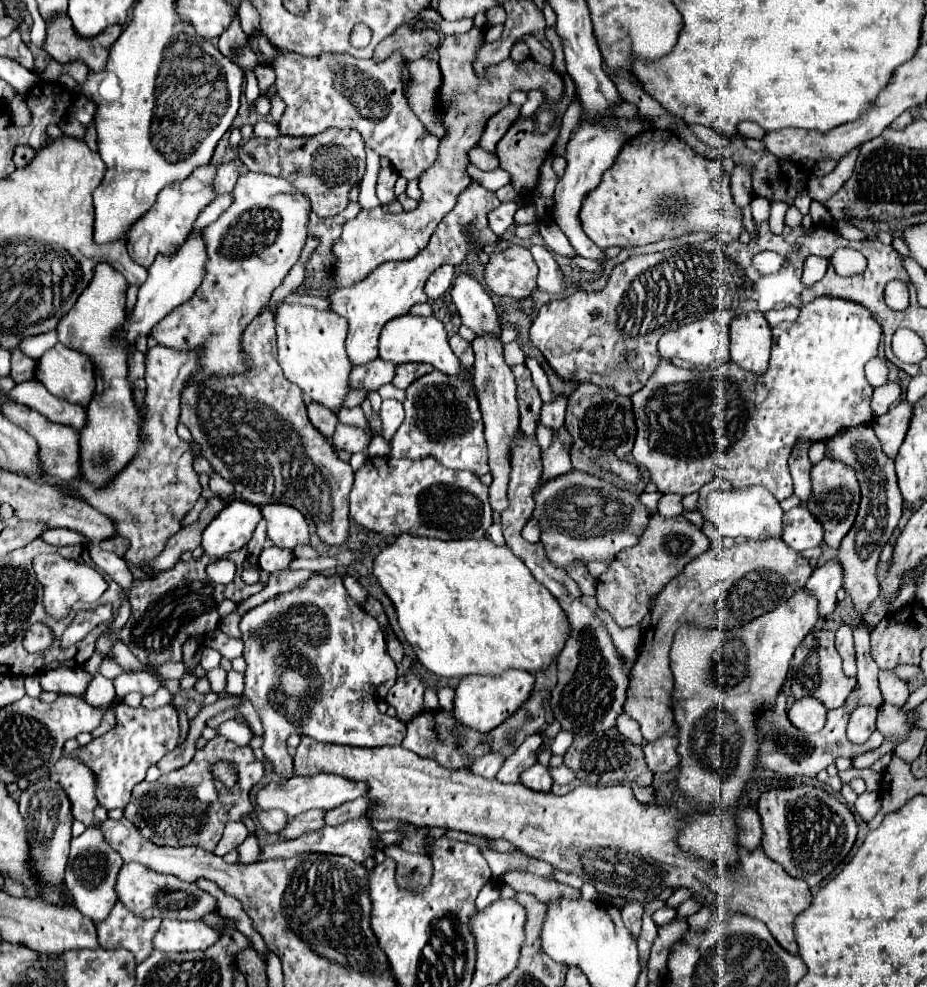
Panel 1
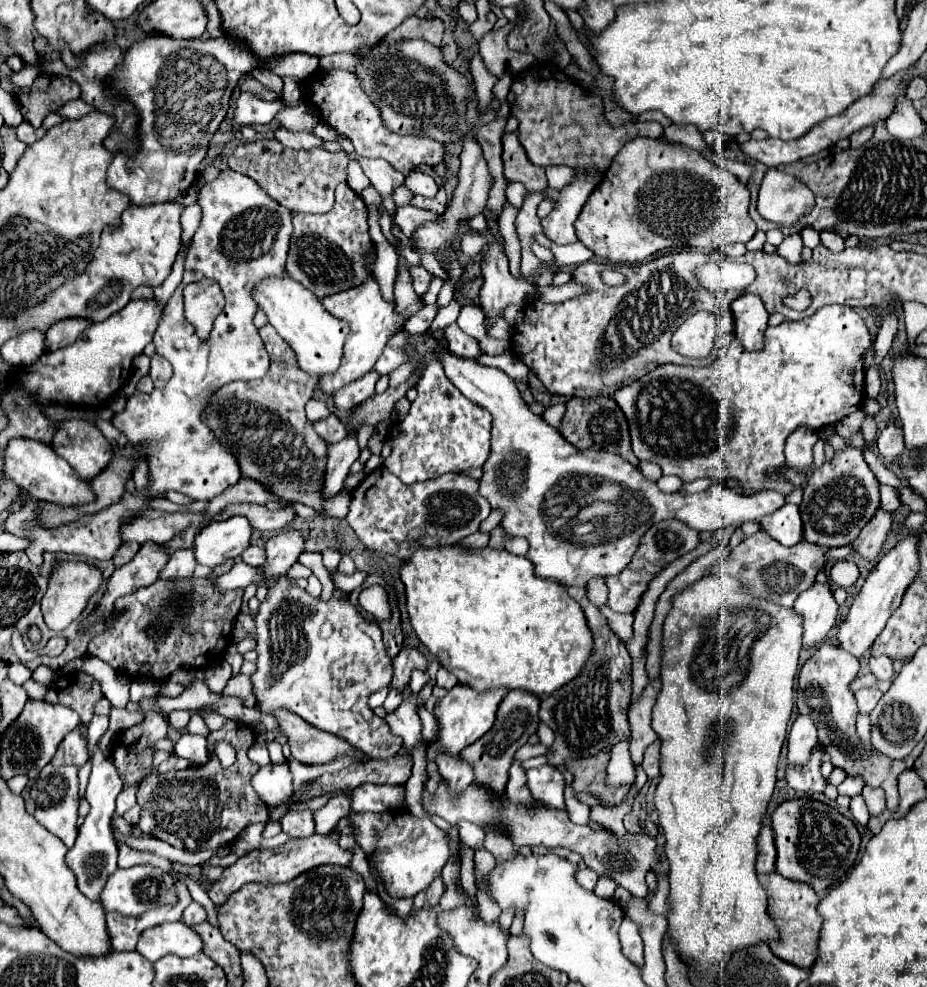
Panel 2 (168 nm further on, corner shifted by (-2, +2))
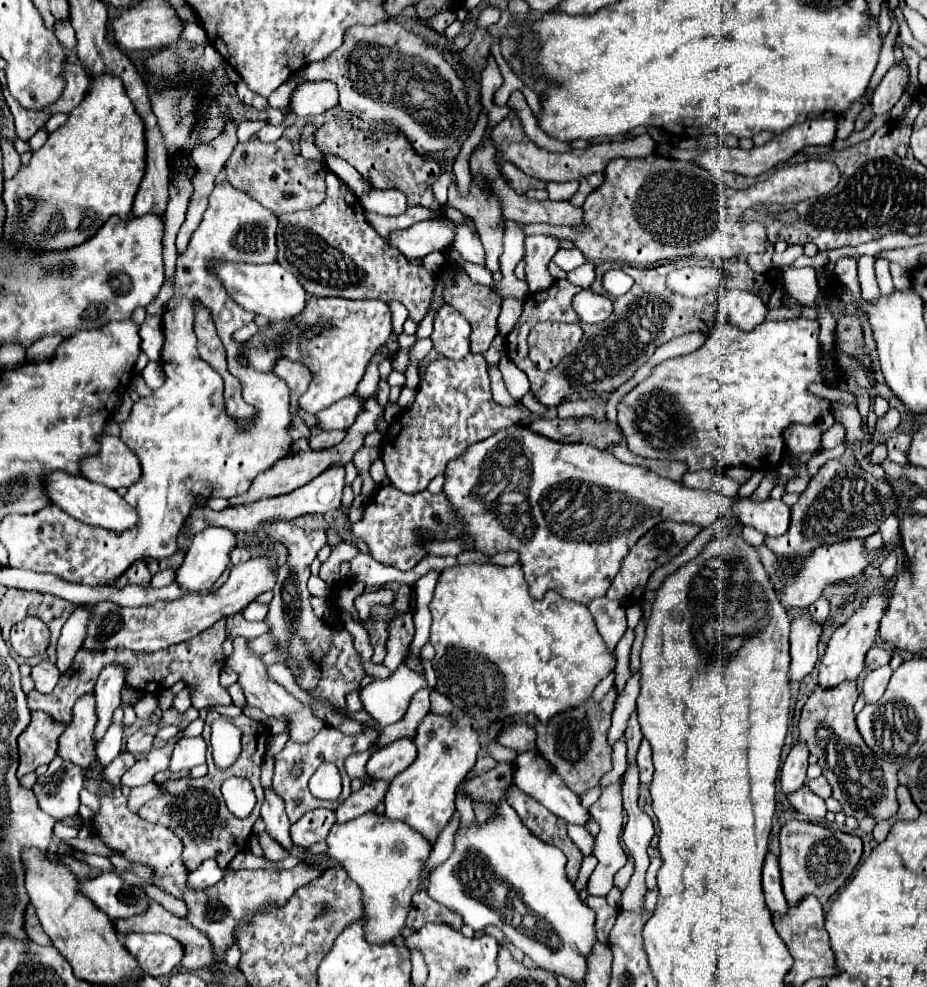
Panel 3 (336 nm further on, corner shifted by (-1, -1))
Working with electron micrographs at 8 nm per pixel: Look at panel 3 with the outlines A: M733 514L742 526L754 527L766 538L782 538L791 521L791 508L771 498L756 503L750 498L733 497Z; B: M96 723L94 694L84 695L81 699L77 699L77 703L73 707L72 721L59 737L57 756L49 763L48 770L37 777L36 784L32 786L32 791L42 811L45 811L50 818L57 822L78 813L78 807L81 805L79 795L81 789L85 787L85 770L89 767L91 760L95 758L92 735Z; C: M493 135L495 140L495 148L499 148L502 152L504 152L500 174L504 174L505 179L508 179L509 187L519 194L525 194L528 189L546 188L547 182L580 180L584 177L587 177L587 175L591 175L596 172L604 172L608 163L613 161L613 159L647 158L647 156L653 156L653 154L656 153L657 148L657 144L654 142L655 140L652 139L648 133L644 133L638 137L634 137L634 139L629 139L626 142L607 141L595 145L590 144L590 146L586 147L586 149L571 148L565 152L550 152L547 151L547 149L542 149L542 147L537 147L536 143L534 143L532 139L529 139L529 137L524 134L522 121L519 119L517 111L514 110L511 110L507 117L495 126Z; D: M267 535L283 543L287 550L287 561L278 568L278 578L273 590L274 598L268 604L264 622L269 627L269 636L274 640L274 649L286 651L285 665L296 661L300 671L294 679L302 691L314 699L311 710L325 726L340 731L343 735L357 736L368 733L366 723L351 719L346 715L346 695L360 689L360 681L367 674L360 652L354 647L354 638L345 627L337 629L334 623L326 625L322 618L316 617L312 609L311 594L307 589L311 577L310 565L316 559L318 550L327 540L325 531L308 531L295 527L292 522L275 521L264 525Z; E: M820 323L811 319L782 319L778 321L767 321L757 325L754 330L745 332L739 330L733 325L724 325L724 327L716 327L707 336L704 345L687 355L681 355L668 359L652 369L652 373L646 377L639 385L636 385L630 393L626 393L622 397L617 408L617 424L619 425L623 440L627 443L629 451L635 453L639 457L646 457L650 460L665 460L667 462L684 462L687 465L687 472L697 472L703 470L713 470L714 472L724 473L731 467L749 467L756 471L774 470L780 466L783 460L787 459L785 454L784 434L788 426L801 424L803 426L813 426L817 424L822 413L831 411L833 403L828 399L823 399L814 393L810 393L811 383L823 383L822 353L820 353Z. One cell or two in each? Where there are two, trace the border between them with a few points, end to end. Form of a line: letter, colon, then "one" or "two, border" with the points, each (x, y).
A: one
B: two, border (57, 756), (60, 756), (65, 761), (77, 764), (84, 770)
C: two, border (503, 162), (511, 162), (529, 176), (547, 181)
D: one
E: one

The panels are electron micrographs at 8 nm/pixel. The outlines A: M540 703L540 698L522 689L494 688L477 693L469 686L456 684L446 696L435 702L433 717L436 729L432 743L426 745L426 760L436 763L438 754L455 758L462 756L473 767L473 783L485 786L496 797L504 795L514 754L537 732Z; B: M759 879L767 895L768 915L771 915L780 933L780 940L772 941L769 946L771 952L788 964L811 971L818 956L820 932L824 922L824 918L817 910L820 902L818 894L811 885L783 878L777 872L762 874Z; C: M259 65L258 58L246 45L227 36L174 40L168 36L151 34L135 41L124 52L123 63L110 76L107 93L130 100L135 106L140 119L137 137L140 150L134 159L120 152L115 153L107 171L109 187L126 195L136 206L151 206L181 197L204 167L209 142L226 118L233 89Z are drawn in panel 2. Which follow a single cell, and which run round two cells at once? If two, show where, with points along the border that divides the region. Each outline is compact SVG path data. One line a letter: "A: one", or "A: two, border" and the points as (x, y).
A: two, border (509, 690), (496, 707), (490, 728), (479, 739), (466, 746), (461, 751), (462, 755)
B: one
C: one

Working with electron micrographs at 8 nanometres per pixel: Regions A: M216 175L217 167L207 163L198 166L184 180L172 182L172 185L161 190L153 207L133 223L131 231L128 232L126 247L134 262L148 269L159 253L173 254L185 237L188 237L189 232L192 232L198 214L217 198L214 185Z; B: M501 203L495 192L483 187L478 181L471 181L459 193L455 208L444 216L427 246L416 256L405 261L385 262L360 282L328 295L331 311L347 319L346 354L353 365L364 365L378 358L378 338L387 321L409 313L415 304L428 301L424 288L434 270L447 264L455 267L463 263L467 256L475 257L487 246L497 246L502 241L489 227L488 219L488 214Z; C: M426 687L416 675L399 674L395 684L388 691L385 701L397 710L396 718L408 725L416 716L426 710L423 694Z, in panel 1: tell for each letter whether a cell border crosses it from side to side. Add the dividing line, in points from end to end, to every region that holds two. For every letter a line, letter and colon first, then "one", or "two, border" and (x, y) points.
A: one
B: one
C: one

